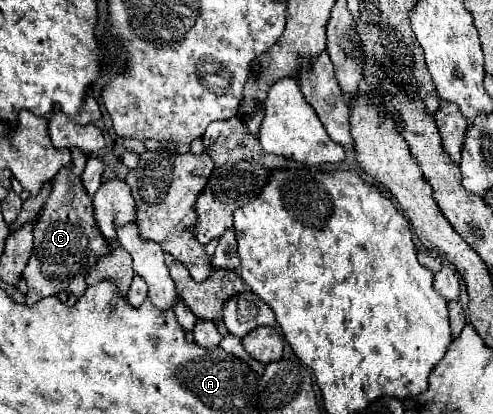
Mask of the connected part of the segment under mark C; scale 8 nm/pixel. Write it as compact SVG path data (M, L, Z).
M73 150L71 154L73 170L61 168L57 172L53 178L53 190L37 218L37 224L33 226L33 252L23 270L23 280L29 288L25 304L29 306L45 296L57 296L59 292L71 292L75 298L81 298L87 288L83 282L87 272L99 262L101 256L113 250L113 246L105 246L105 238L101 238L101 232L97 230L91 196L81 182L87 156L83 156L79 150Z

